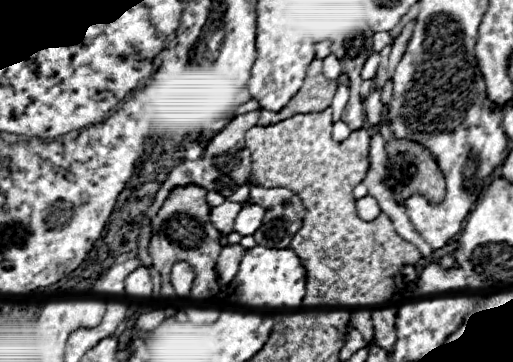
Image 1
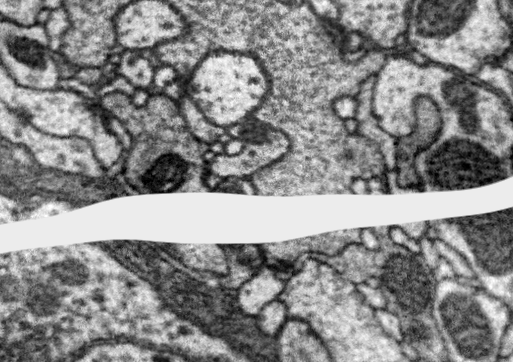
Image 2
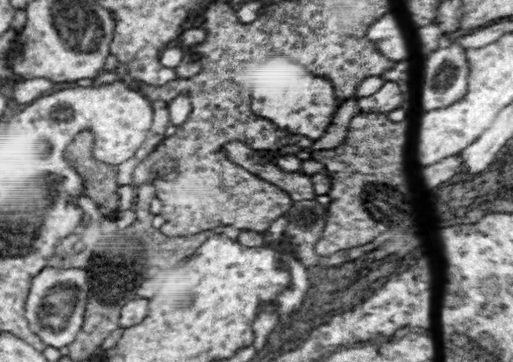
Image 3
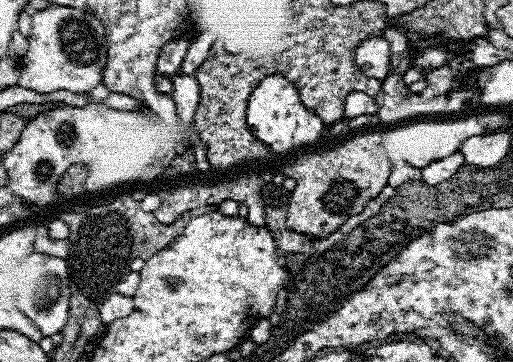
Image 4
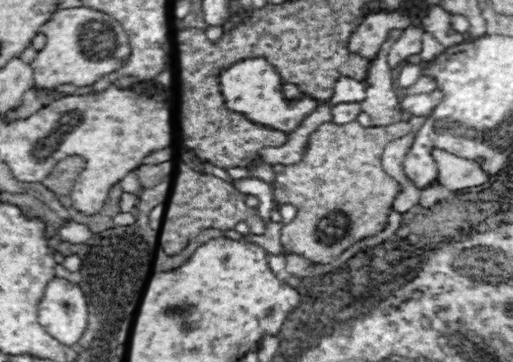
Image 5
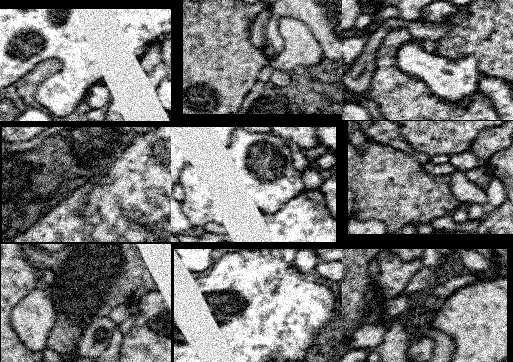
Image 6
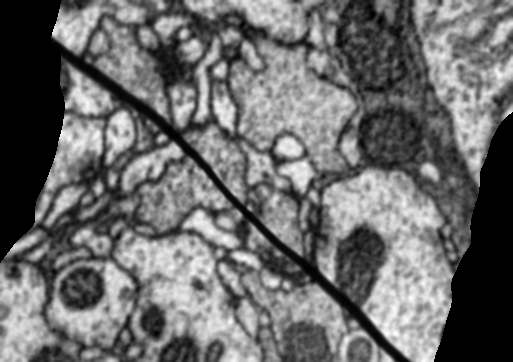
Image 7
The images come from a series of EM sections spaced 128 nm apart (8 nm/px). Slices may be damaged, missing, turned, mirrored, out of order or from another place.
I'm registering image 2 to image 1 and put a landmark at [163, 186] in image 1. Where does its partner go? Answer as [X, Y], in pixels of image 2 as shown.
[181, 261]

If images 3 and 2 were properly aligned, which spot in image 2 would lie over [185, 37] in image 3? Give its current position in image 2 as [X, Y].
[339, 28]

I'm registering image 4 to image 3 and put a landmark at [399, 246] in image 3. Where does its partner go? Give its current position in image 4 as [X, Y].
[357, 231]

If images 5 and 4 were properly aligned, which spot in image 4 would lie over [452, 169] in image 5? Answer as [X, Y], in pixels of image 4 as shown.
[457, 155]

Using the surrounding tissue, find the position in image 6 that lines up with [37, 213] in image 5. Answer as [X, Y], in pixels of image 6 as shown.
[12, 107]

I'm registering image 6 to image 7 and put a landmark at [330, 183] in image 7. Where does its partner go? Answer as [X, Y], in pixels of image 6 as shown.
[303, 255]

